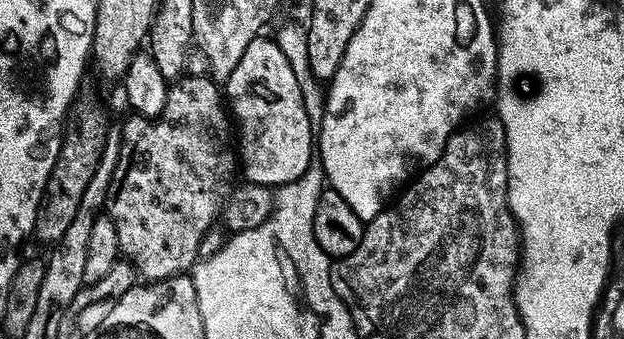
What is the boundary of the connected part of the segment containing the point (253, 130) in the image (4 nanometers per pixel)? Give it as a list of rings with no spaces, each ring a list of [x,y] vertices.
[[[258,38],[253,40],[247,46],[247,50],[243,50],[243,58],[239,58],[239,66],[235,66],[235,70],[230,74],[229,79],[224,81],[223,92],[228,97],[227,104],[231,109],[232,115],[236,117],[235,124],[241,127],[241,148],[239,144],[239,156],[243,161],[243,176],[250,184],[264,184],[266,188],[273,190],[282,184],[290,184],[295,182],[298,178],[307,171],[315,160],[315,126],[310,122],[309,115],[305,109],[305,99],[301,93],[301,87],[297,81],[295,70],[291,66],[291,62],[287,60],[287,54],[283,54],[283,50],[277,45],[276,39]]]

